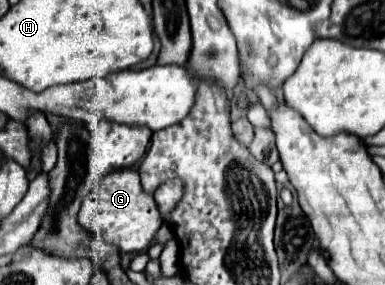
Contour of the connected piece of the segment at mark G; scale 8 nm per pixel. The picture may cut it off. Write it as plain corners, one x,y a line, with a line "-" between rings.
138,168
116,170
108,174
100,184
96,184
82,202
78,222
88,232
98,234
98,238
102,238
104,242
118,246
120,252
146,250
152,244
158,228
162,226
162,218
158,214
154,198
142,190

